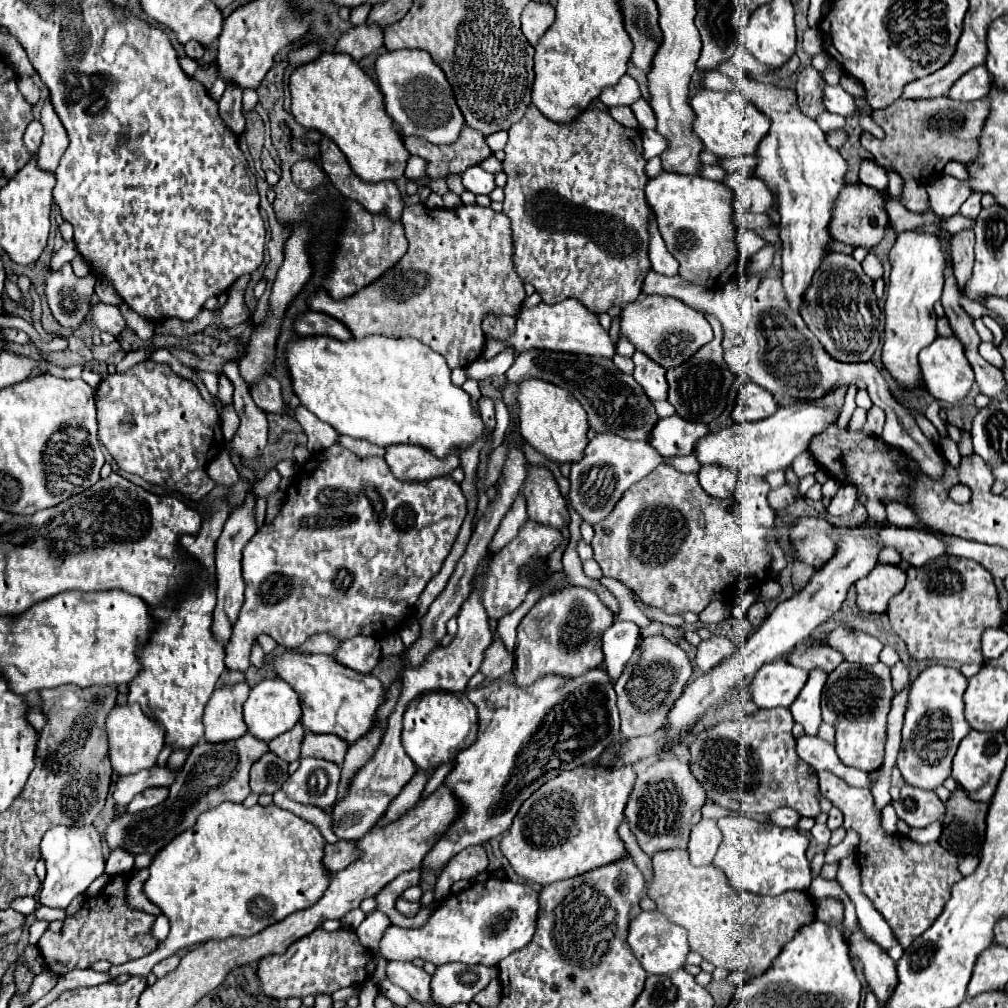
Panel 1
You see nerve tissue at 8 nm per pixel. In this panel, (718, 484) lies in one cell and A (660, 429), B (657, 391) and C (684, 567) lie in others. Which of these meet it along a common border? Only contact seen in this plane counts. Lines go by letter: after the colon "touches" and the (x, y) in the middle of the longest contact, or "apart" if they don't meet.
A: apart
B: apart
C: touches (710, 494)

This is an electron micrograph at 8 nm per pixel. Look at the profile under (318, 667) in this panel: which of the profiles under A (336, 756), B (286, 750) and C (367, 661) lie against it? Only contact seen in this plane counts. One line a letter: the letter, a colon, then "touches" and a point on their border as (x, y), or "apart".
A: touches (329, 733)
B: touches (302, 725)
C: touches (349, 666)

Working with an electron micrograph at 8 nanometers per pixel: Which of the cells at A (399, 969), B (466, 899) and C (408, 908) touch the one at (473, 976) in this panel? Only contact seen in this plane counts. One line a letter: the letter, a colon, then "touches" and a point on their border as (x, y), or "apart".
A: touches (429, 988)
B: touches (467, 964)
C: apart

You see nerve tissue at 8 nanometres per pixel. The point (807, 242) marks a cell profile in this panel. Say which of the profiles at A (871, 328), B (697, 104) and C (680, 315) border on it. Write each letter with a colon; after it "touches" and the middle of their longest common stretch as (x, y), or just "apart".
A: touches (812, 282)
B: touches (754, 107)
C: apart

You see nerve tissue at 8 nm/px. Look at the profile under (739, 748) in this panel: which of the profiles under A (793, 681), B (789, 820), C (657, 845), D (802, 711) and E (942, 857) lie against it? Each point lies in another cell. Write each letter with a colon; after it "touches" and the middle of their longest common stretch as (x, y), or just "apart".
A: touches (773, 707)
B: touches (788, 807)
C: touches (695, 779)
D: touches (791, 715)
E: touches (818, 781)

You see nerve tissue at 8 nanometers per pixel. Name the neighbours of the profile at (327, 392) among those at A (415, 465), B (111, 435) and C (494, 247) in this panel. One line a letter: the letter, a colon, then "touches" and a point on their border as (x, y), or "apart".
A: touches (423, 448)
B: apart
C: touches (413, 338)

